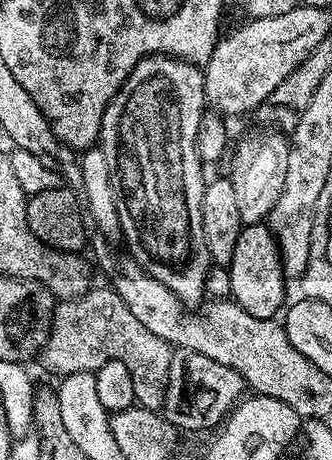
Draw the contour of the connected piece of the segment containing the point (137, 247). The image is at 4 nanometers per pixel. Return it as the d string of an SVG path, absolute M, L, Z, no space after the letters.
M144 57L134 71L130 71L124 85L106 107L98 142L106 155L106 163L110 163L120 233L128 244L127 252L188 307L199 306L205 300L208 270L213 266L212 256L206 247L206 235L202 231L202 195L206 176L196 153L198 123L205 109L204 71L201 66L192 65L179 57Z

